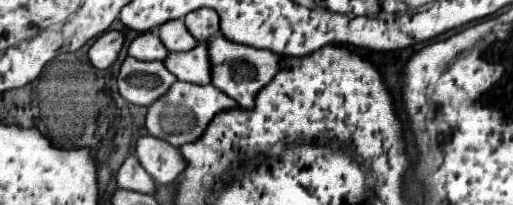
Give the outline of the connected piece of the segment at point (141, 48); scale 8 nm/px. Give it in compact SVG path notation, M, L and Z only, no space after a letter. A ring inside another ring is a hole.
M143 33L139 35L131 45L129 45L129 55L135 57L135 59L147 59L147 61L163 61L167 59L167 49L165 45L161 43L159 35L155 33Z

